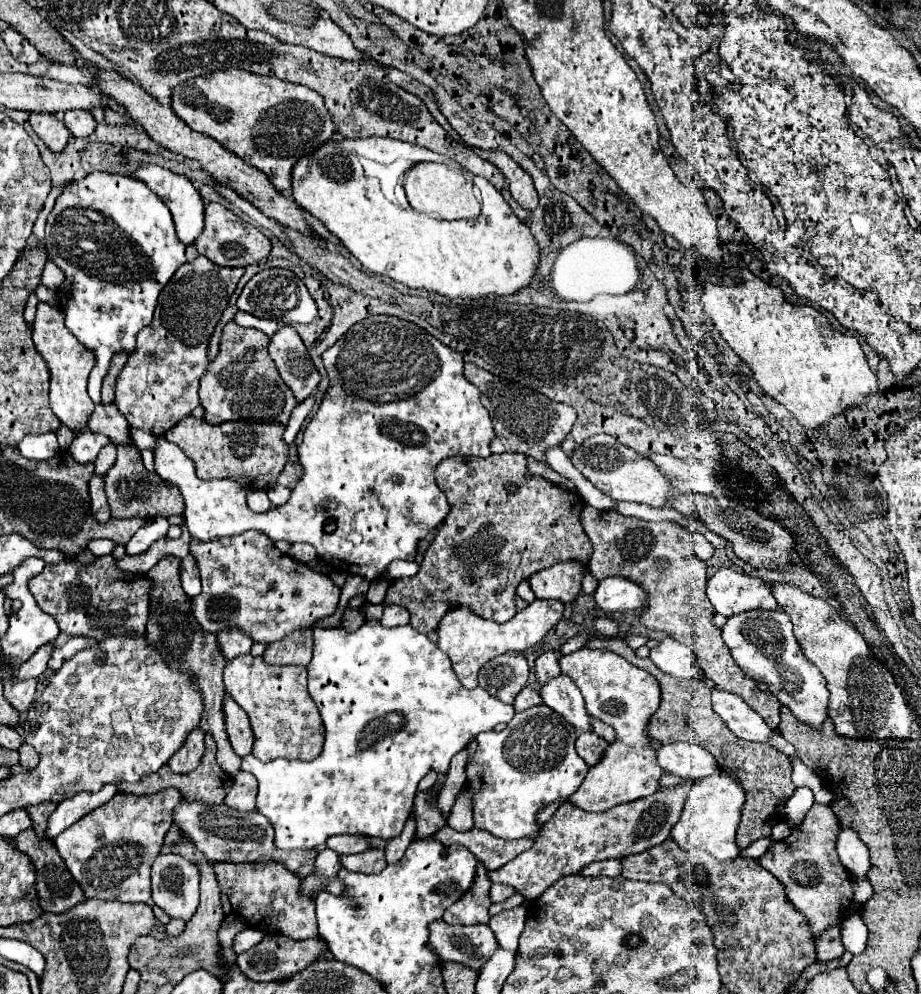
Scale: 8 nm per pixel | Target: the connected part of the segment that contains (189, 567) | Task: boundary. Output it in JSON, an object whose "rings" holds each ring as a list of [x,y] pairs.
{"rings":[[[191,553],[181,561],[181,587],[183,587],[187,597],[195,597],[201,591],[201,579],[197,575],[197,563],[193,561]]]}

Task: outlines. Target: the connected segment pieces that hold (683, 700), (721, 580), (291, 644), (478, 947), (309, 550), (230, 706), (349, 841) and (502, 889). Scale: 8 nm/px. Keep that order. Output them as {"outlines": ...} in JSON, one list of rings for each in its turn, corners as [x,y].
{"outlines":[[[[605,637],[605,639],[589,639],[589,649],[607,649],[623,659],[627,659],[631,665],[637,665],[639,669],[649,671],[661,685],[661,705],[657,707],[655,715],[649,719],[645,733],[651,739],[657,739],[661,743],[677,743],[677,741],[689,741],[695,745],[705,747],[719,763],[723,771],[733,771],[743,783],[743,789],[747,793],[747,801],[741,811],[741,823],[737,829],[737,847],[745,851],[755,839],[769,837],[771,827],[779,821],[785,821],[785,801],[793,795],[795,785],[791,781],[791,761],[787,755],[779,753],[769,743],[751,743],[745,739],[737,739],[729,727],[723,723],[723,719],[713,711],[711,707],[711,689],[701,679],[675,679],[661,669],[653,665],[653,661],[641,659],[635,655],[633,649],[627,647],[627,643],[621,637]]],[[[719,569],[707,581],[707,597],[715,611],[725,617],[751,609],[779,609],[771,585],[759,577],[749,577],[733,569]]],[[[311,629],[295,631],[279,643],[273,643],[263,653],[265,663],[269,665],[307,665],[311,659]]],[[[437,921],[429,925],[431,937],[429,945],[441,961],[457,961],[461,965],[473,967],[473,971],[481,973],[483,965],[491,959],[491,955],[499,949],[499,943],[489,929],[489,925],[447,925],[445,921]]],[[[295,543],[295,545],[291,545],[289,555],[291,555],[293,559],[297,559],[299,563],[309,563],[311,559],[317,557],[315,549],[313,549],[311,545],[307,545],[307,543]]],[[[225,693],[223,697],[223,711],[225,711],[225,725],[233,751],[241,757],[251,753],[253,731],[249,725],[249,717],[241,707],[237,707],[237,703],[233,703],[233,699],[229,699],[229,693]]],[[[333,835],[333,839],[327,839],[327,847],[337,851],[339,855],[349,855],[349,853],[361,853],[367,849],[367,843],[361,835]]],[[[493,883],[491,885],[491,903],[499,903],[505,901],[507,897],[511,897],[515,891],[509,885],[501,885],[501,883]]]]}

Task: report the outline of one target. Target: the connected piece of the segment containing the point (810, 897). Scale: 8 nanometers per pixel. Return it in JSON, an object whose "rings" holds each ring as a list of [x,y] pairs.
{"rings":[[[815,803],[803,823],[783,841],[773,841],[769,851],[759,857],[759,863],[773,873],[783,885],[787,899],[809,919],[811,933],[819,937],[825,929],[839,925],[853,903],[853,879],[845,865],[837,859],[835,837],[839,819],[829,805]]]}

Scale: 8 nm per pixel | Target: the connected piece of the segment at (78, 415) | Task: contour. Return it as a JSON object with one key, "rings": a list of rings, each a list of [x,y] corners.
{"rings":[[[47,303],[37,305],[37,315],[33,321],[33,341],[51,371],[51,409],[61,419],[61,423],[77,435],[87,427],[95,407],[87,395],[87,377],[95,365],[95,357],[67,331],[67,327],[63,325],[61,309]]]}

